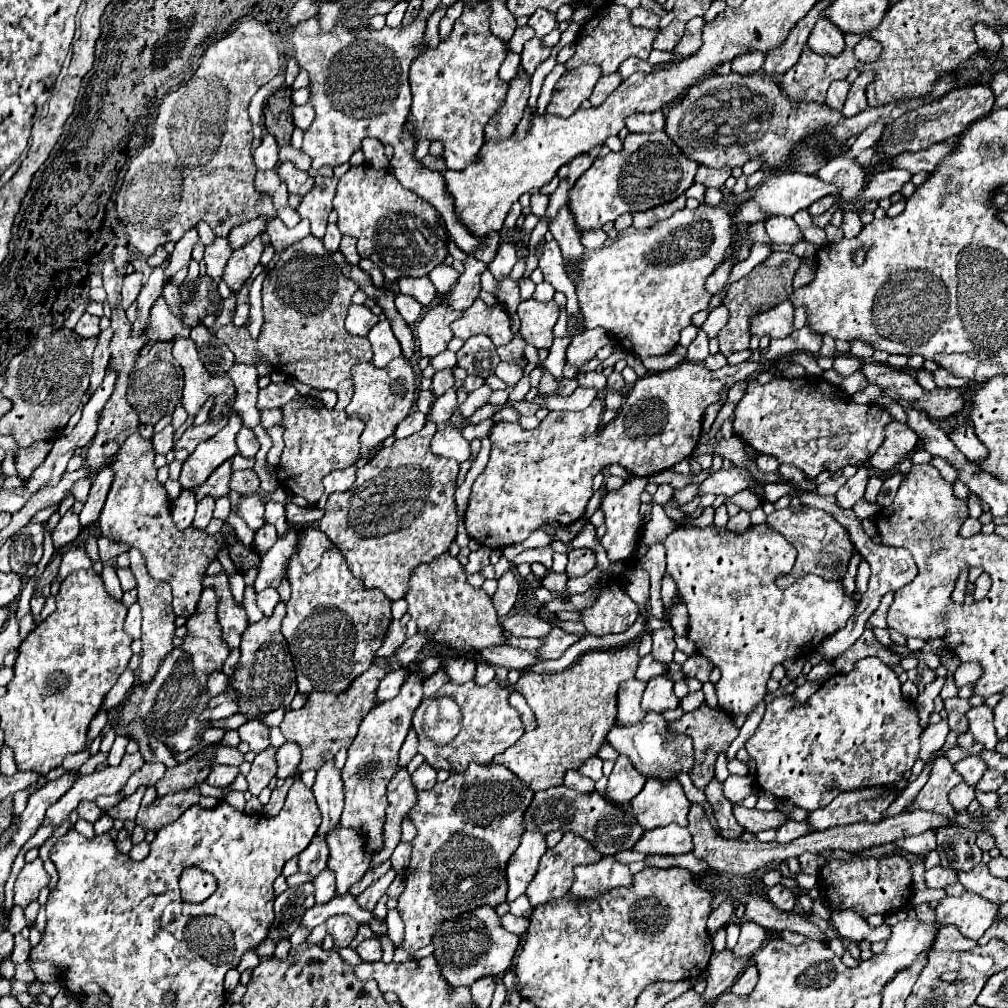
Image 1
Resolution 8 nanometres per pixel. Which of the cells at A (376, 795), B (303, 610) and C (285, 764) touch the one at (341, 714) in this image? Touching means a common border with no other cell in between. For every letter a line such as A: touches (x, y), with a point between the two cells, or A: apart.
A: touches (359, 726)
B: touches (343, 690)
C: touches (300, 753)

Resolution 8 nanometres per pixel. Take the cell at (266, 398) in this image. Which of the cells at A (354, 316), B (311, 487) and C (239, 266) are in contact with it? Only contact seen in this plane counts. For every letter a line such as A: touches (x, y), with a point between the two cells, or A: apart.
A: apart
B: touches (290, 401)
C: apart

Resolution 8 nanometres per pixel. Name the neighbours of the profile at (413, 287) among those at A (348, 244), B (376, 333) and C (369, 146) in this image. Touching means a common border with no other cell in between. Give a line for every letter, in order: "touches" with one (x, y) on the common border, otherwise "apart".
A: apart
B: apart
C: apart

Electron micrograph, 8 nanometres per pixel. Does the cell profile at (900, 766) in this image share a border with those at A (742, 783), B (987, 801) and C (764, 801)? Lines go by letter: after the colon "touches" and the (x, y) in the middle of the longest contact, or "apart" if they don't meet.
A: touches (756, 782)
B: apart
C: touches (768, 792)

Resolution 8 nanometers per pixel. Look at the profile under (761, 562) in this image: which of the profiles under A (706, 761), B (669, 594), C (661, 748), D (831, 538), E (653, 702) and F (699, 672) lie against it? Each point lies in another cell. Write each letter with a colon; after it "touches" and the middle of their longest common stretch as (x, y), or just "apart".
A: touches (724, 710)
B: touches (675, 583)
C: apart
D: touches (794, 563)
E: apart
F: touches (707, 658)

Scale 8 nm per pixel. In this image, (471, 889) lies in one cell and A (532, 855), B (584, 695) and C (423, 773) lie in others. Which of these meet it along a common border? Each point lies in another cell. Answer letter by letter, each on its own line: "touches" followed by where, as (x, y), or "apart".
A: touches (506, 879)
B: touches (515, 775)
C: touches (428, 789)

